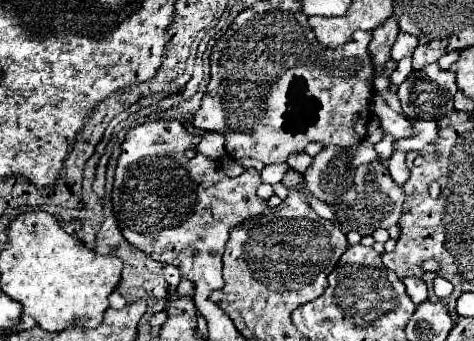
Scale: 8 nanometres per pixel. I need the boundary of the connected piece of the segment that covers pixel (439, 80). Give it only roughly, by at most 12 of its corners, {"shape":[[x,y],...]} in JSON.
{"shape":[[437,62],[399,86],[409,118],[437,120],[453,110],[455,74]]}

